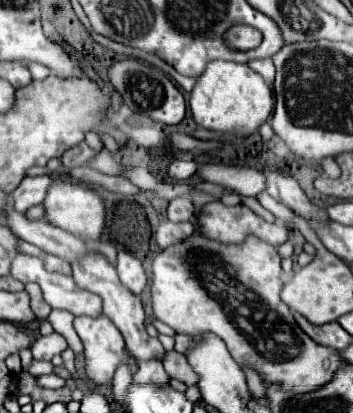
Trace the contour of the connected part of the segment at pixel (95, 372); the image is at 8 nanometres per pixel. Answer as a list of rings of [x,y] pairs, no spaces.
[[[103,312],[93,318],[77,316],[73,326],[85,346],[87,376],[97,384],[109,382],[117,364],[127,360],[125,342],[119,328]]]

